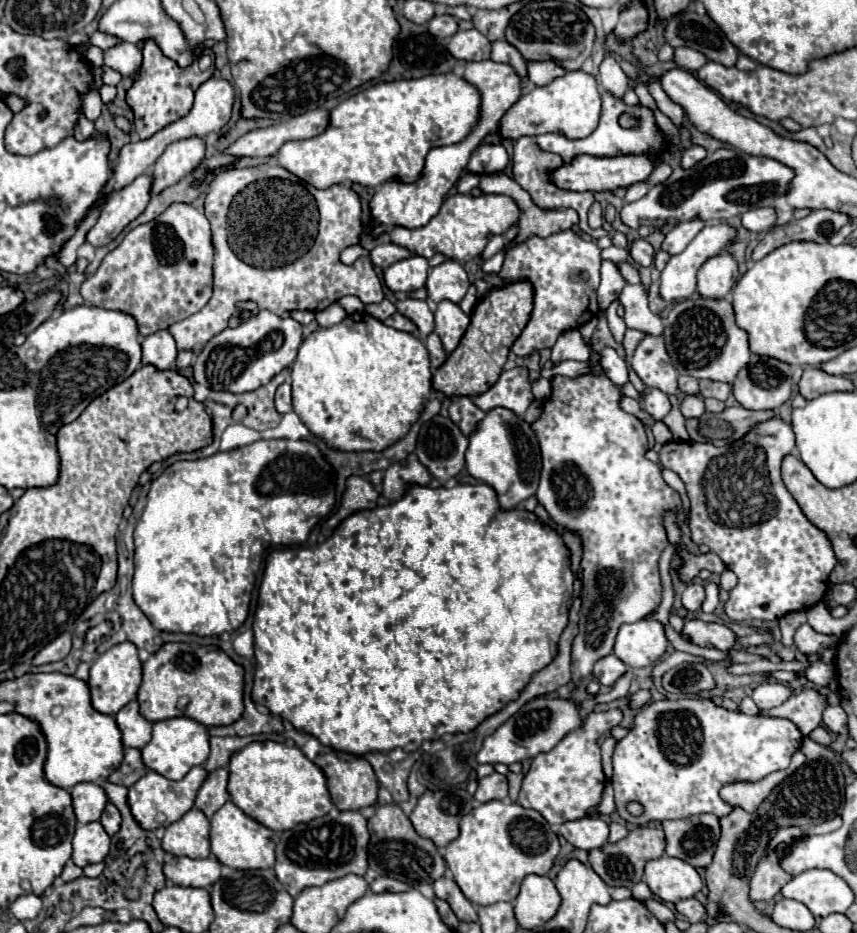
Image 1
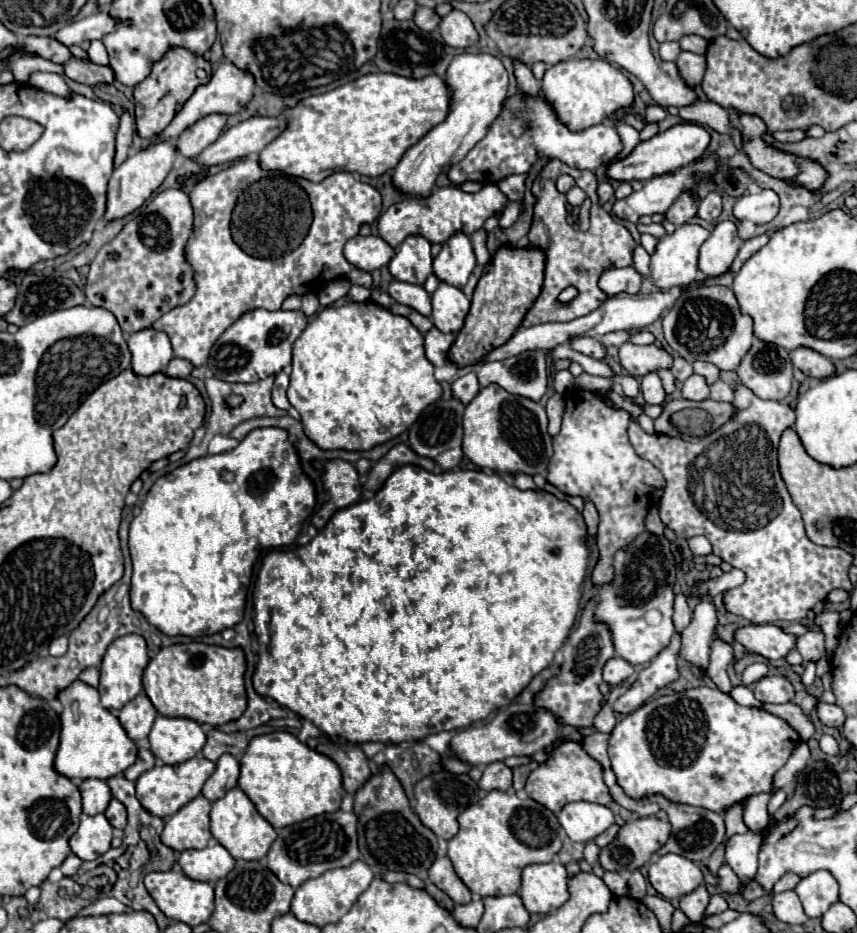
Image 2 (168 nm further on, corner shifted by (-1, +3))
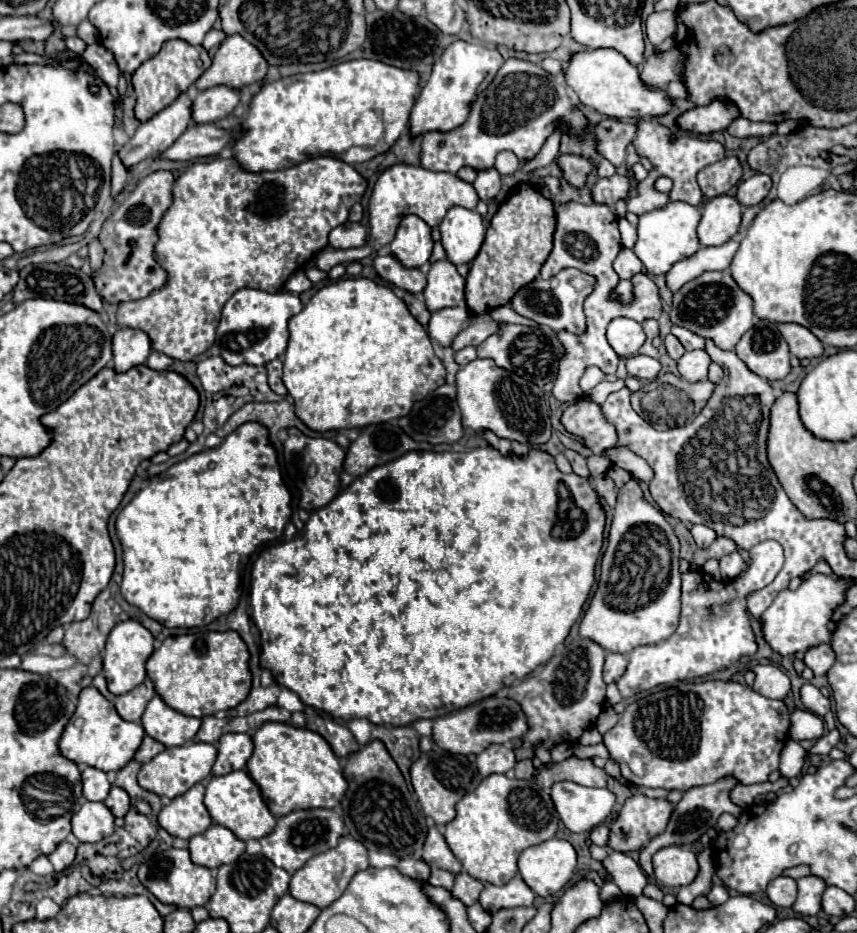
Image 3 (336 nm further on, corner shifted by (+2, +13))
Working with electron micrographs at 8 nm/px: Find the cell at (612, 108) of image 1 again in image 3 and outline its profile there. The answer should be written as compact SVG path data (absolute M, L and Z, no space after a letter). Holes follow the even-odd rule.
M506 59L496 79L472 101L468 119L458 129L452 129L450 133L422 133L420 165L430 171L448 173L456 173L466 165L482 171L494 167L496 155L504 149L512 151L518 159L530 159L554 131L558 117L570 125L572 135L580 135L590 125L566 97L566 83L562 77L546 73L538 63Z

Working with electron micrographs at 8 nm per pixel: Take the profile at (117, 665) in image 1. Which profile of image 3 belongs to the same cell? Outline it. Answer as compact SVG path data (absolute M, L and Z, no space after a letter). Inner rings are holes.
M120 621L108 635L106 651L104 651L104 675L108 681L108 689L114 695L124 695L132 691L136 685L144 683L146 675L146 661L154 651L154 637L152 633L138 621Z

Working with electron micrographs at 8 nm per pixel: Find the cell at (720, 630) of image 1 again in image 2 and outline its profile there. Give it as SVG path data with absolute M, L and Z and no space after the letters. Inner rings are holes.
M747 625L747 627L739 627L733 633L733 637L747 651L759 653L759 655L767 657L769 661L785 659L789 649L795 647L795 637L783 633L783 629L777 627L777 625Z

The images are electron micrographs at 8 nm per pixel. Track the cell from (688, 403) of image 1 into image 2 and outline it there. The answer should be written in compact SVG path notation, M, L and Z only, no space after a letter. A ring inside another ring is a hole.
M691 375L683 383L681 393L683 393L683 399L689 399L689 401L705 401L709 397L709 387L701 375Z

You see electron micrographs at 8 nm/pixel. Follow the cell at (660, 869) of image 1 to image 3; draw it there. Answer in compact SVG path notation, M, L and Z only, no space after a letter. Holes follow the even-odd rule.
M664 847L654 855L654 875L664 887L690 885L698 875L698 861L690 849L684 847Z

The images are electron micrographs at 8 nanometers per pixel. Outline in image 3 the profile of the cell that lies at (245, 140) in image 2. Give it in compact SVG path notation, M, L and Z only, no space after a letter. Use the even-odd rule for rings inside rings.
M192 123L162 155L160 159L170 161L192 161L198 157L218 155L226 145L234 141L234 133L226 133L212 123Z

